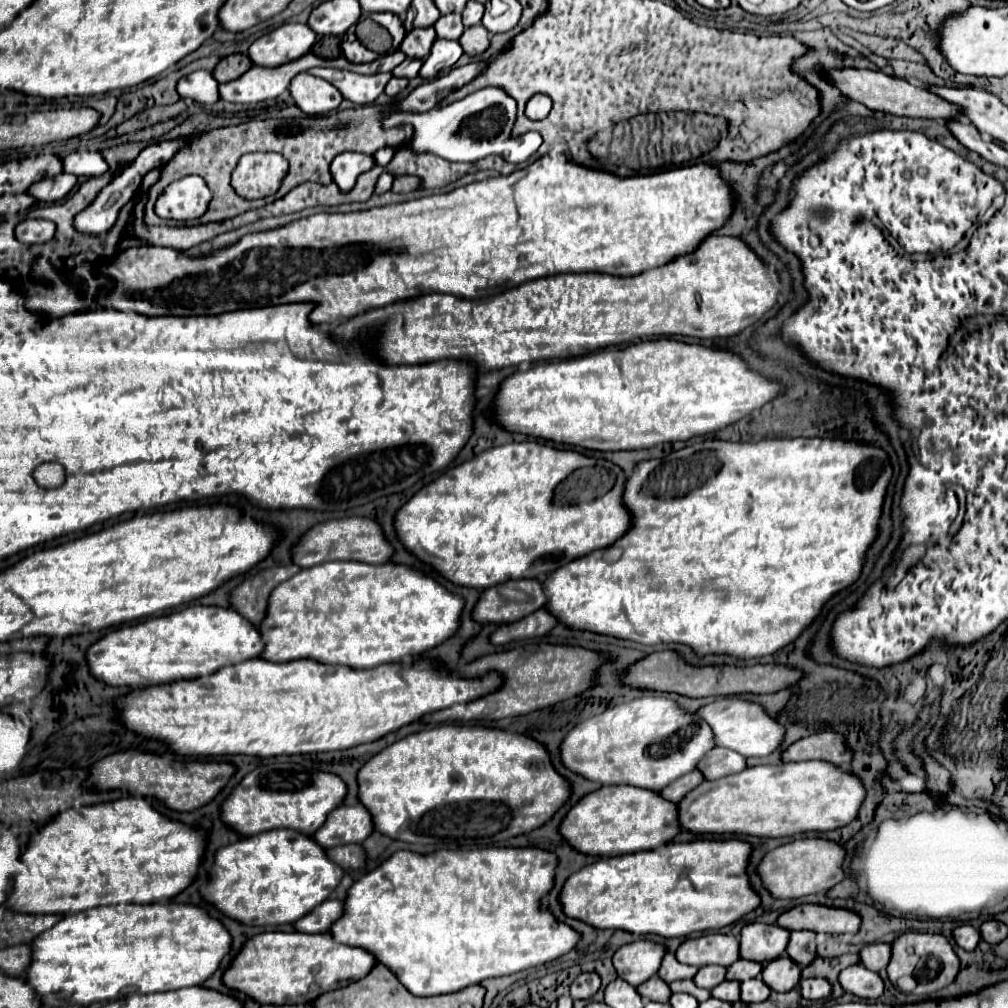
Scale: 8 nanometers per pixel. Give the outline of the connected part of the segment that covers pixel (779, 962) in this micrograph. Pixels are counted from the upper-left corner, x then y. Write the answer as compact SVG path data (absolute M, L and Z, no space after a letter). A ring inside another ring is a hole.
M781 955L779 959L765 963L761 979L773 991L791 991L801 979L801 967L795 961L787 959L787 955Z

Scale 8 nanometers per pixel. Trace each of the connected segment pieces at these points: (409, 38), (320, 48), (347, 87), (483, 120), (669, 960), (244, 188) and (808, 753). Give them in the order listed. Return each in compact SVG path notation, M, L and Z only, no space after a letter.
M425 27L425 29L415 29L411 33L405 35L403 43L401 43L401 51L407 57L415 57L415 59L425 59L431 51L433 41L437 39L435 29L433 27Z
M321 37L315 45L313 51L319 57L339 57L341 55L341 47L339 47L339 39L337 37Z
M311 69L309 71L315 77L321 77L325 81L331 81L335 85L343 99L353 101L355 105L371 105L385 89L387 81L393 77L391 73L375 73L375 75L359 75L351 71L341 69Z
M485 87L467 95L461 101L453 101L445 107L435 107L427 113L394 113L383 120L384 128L399 124L411 124L415 133L411 137L411 147L415 153L435 153L447 161L473 163L489 155L505 155L507 143L511 139L511 129L515 123L517 103L503 91L495 87Z
M665 953L663 957L663 963L657 971L657 975L665 981L665 983L671 983L671 981L677 981L677 979L693 979L697 973L697 967L691 967L691 965L683 965L675 959L673 953Z
M247 153L233 171L231 185L243 199L275 195L287 175L287 161L279 153Z
M815 733L805 739L799 739L797 743L789 745L781 761L791 763L791 761L809 761L809 759L819 759L833 763L837 767L847 767L851 763L851 753L843 743L843 737L837 733Z

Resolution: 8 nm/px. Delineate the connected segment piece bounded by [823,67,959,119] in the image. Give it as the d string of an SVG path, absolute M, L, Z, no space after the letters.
M831 69L825 71L823 77L835 85L845 97L863 103L871 111L883 111L891 115L903 115L903 117L923 117L923 119L957 119L959 117L959 107L953 107L951 103L939 99L937 95L929 93L927 89L913 87L905 79L889 77L881 71L871 71L871 69Z

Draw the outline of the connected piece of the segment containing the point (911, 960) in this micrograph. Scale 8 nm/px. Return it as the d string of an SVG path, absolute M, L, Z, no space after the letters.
M905 931L891 943L891 959L887 965L887 977L895 987L899 987L901 977L913 977L917 981L913 993L927 997L947 987L957 977L957 973L959 973L959 957L955 955L953 947L943 935Z

